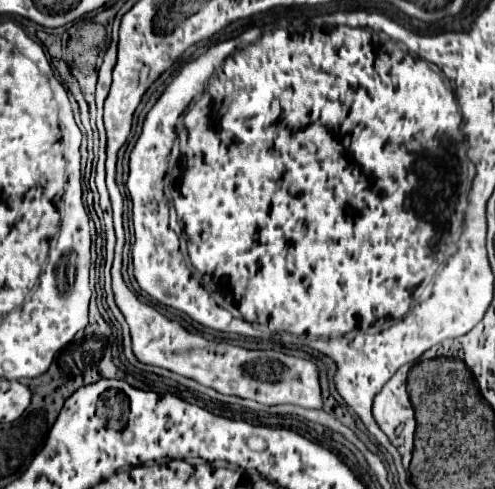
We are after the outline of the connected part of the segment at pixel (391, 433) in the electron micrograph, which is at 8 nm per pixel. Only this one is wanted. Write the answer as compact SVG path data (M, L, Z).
M403 365L395 377L377 393L373 401L373 417L379 429L389 437L403 457L403 467L409 469L413 437L415 437L415 411L407 393L407 375L411 365Z

